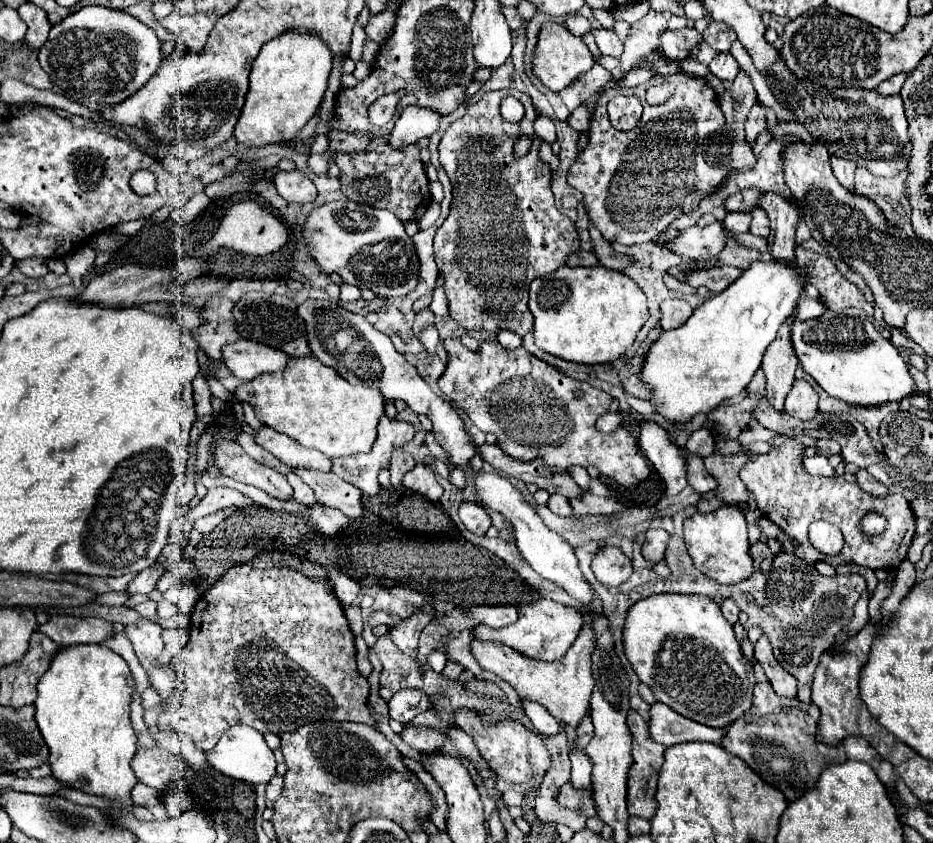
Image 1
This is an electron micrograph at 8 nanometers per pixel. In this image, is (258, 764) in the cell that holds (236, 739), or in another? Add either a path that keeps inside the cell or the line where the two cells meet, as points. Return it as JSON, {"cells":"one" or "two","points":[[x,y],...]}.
{"cells":"one","points":[[245,754]]}

